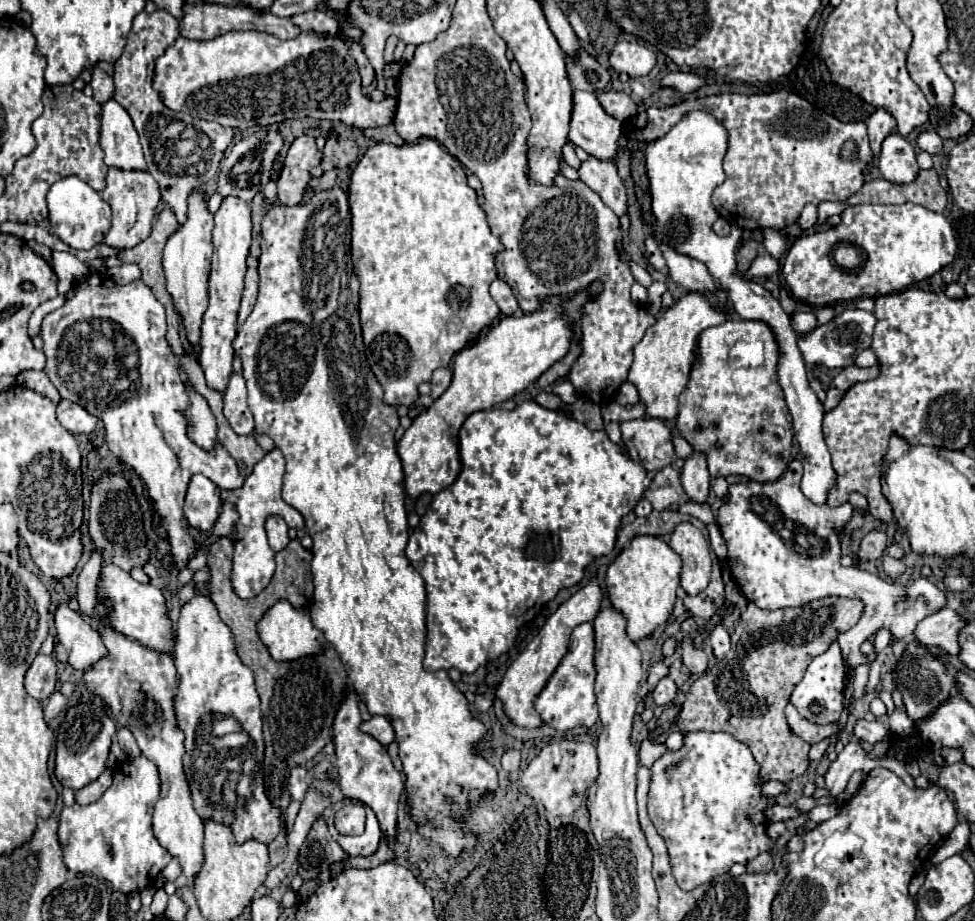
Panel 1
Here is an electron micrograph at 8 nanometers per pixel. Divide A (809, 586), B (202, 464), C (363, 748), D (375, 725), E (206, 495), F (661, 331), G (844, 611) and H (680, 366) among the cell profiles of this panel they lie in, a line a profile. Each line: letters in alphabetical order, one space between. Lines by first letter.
A
B
C
D
E
F H
G

